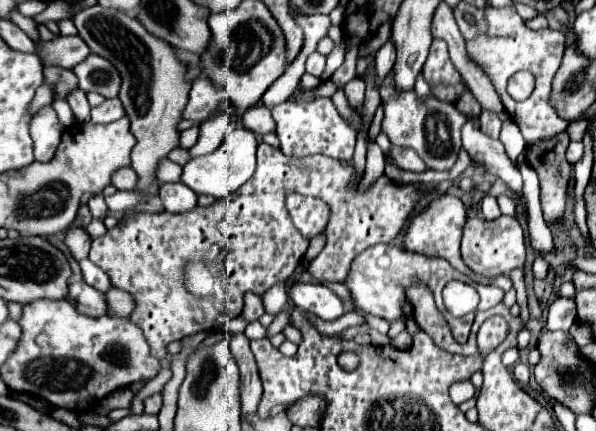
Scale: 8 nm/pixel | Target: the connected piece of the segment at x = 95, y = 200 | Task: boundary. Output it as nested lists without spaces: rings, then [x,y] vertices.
[[[93,196],[93,198],[89,200],[89,210],[91,210],[93,218],[97,218],[97,220],[105,220],[105,216],[107,216],[107,212],[109,212],[103,196]]]

